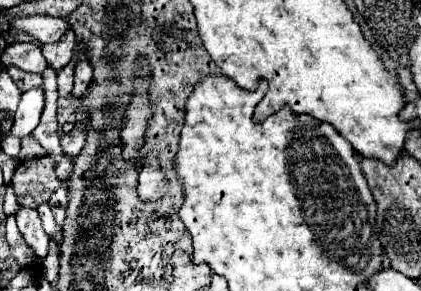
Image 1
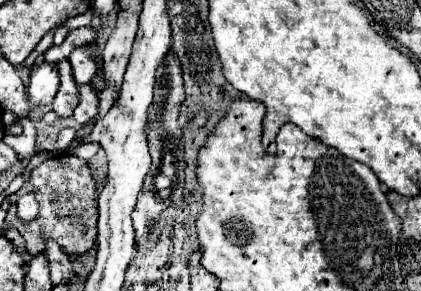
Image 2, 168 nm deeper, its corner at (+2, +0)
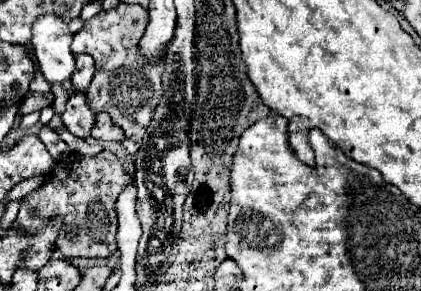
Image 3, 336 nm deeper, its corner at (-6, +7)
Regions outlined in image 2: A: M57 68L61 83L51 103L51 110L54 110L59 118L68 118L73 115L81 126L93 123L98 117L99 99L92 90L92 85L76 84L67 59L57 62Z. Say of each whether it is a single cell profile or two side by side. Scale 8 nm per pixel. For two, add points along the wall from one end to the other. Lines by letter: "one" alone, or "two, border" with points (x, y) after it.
A: two, border (78, 84), (79, 101), (74, 108), (73, 114)

